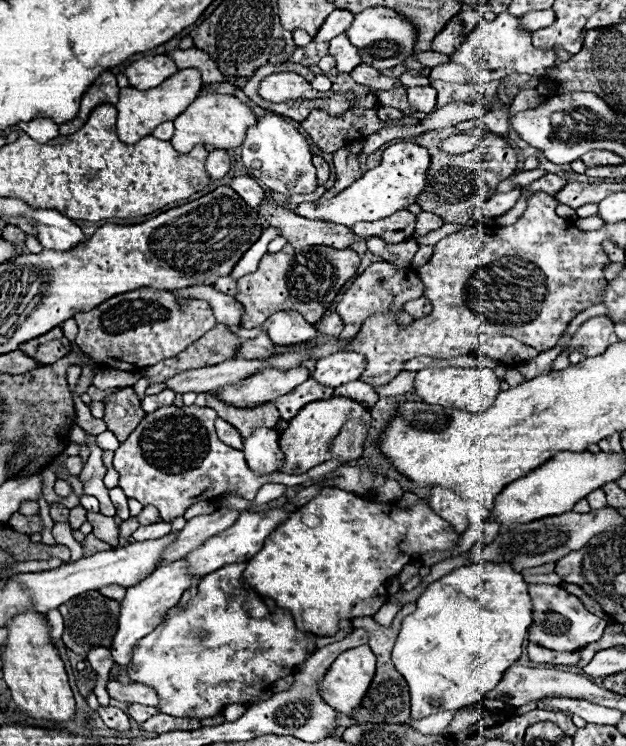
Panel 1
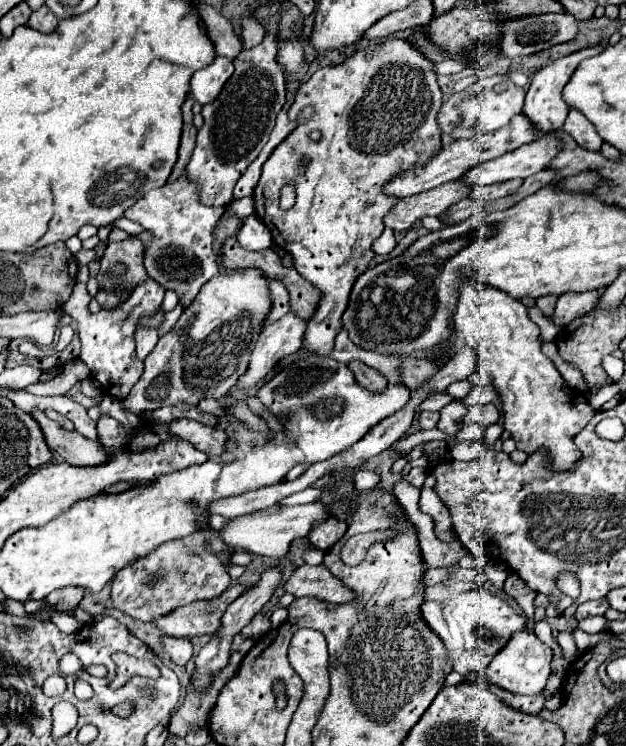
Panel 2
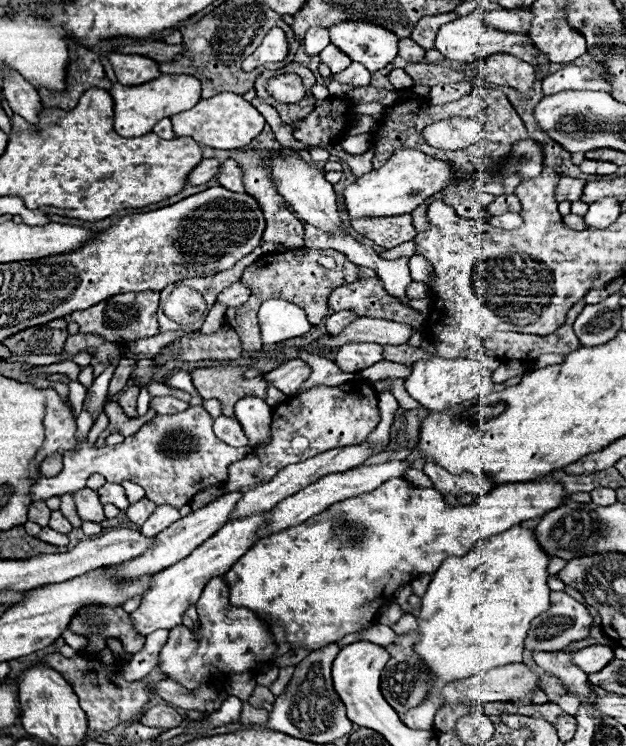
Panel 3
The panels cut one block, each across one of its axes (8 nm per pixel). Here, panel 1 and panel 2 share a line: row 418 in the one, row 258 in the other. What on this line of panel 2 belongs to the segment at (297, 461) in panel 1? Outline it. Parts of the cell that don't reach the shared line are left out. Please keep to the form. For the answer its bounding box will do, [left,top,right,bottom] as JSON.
[254,40,442,356]

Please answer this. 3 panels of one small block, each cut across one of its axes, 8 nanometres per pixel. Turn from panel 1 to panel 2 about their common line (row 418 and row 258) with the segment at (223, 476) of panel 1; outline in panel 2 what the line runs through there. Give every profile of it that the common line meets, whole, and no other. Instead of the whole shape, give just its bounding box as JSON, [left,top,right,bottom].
[124,170,222,308]

